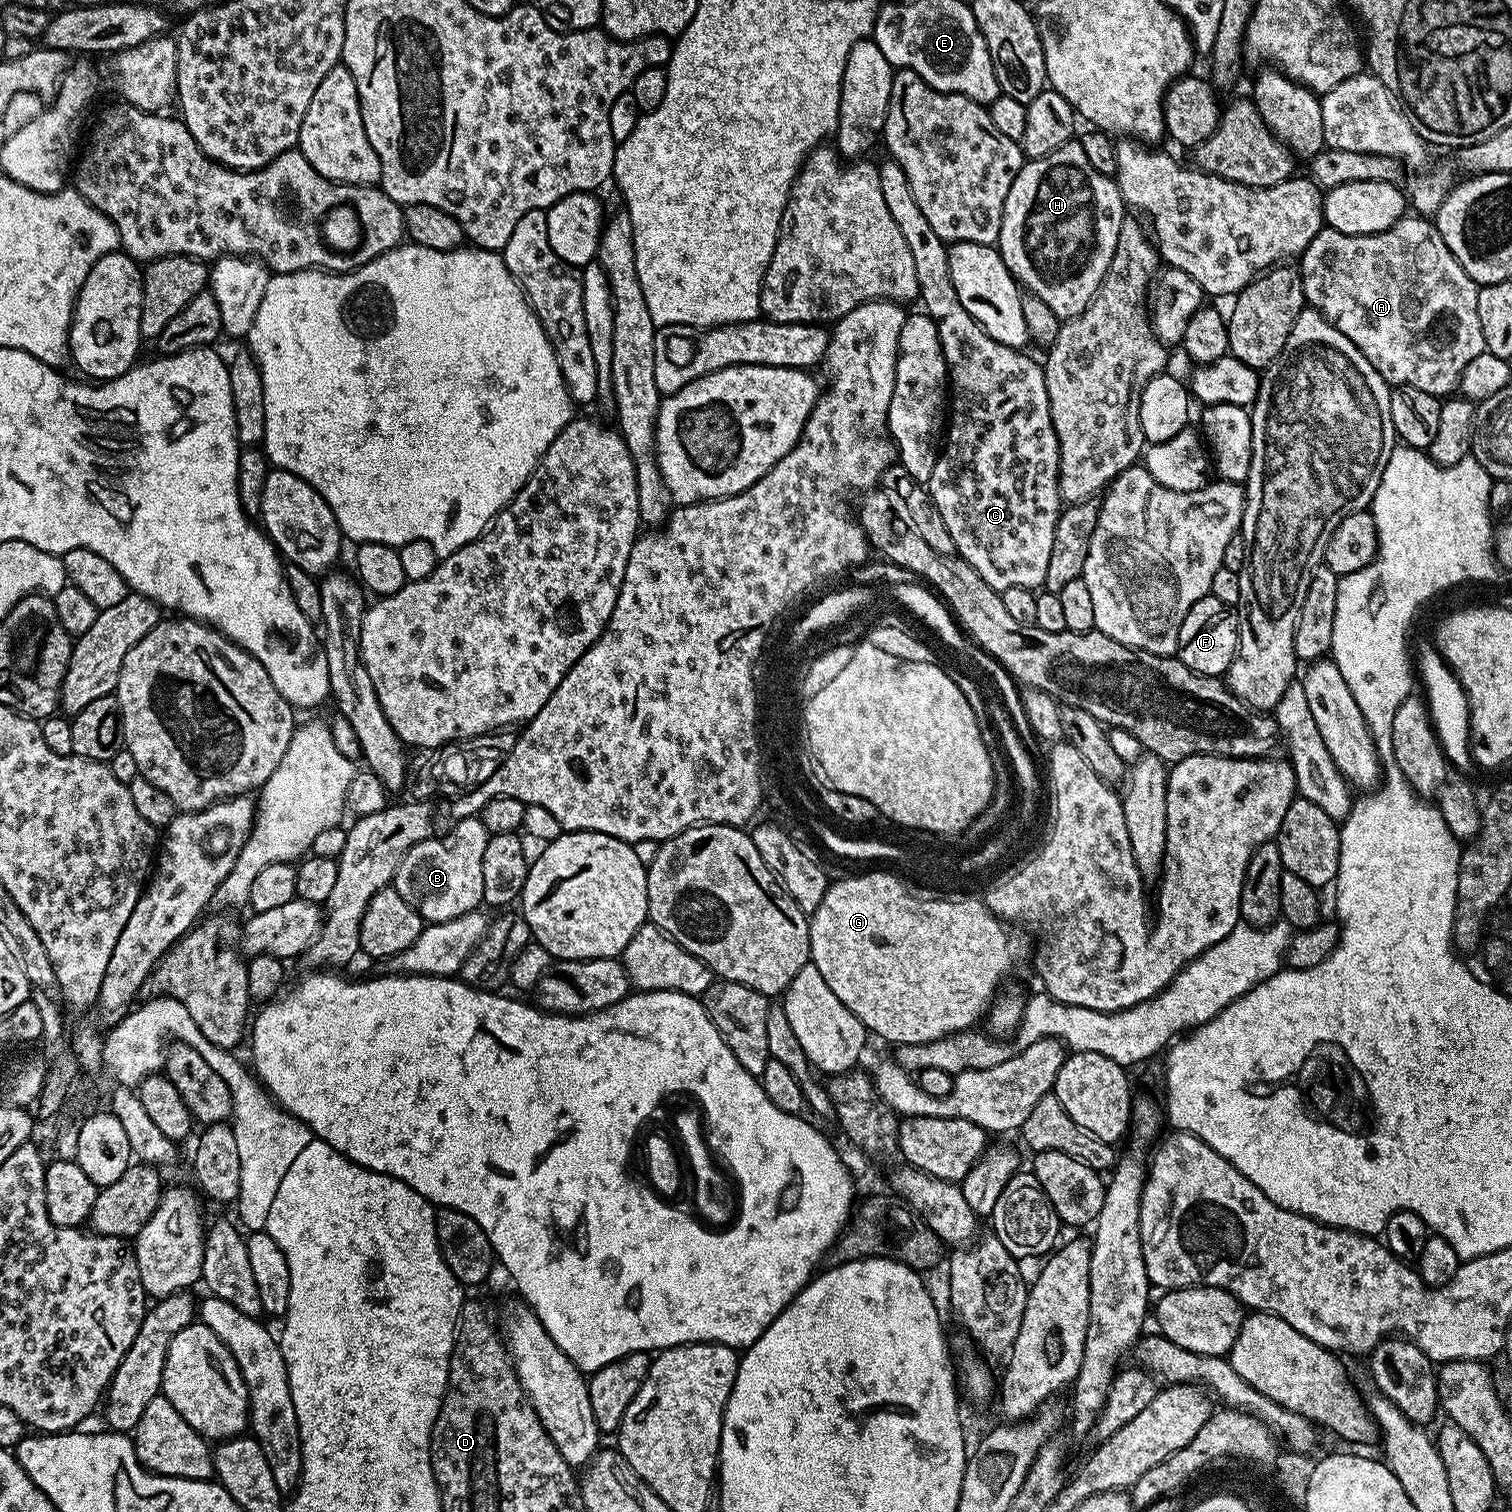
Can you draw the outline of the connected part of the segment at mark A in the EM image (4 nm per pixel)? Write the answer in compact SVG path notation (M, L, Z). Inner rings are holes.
M1405 214L1390 230L1369 236L1342 234L1325 226L1306 246L1298 267L1305 301L1366 354L1370 366L1389 386L1405 384L1437 398L1447 397L1459 389L1462 370L1485 352L1482 322L1478 322L1480 288L1450 254L1431 219Z

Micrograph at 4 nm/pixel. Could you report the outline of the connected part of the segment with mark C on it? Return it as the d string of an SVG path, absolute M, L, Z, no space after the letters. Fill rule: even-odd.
M891 158L879 161L878 167L880 169L878 182L882 182L882 199L886 201L886 207L890 210L895 224L898 225L898 231L902 234L902 238L906 238L906 246L910 246L910 255L914 257L914 271L918 277L918 290L920 291L918 300L919 303L924 303L921 304L923 311L927 312L929 318L938 326L938 338L942 342L942 354L948 367L950 415L946 420L946 439L943 441L934 462L934 474L930 474L926 485L928 493L932 495L934 506L938 506L938 514L942 518L942 522L946 522L946 530L950 530L950 538L956 547L955 555L966 561L989 586L995 588L999 593L1010 590L1010 586L1039 589L1046 578L1046 566L1050 566L1050 550L1054 550L1054 530L1062 511L1060 443L1052 421L1050 398L1046 394L1044 369L1037 361L1035 364L1030 357L1023 356L1025 354L1023 351L1010 346L1002 346L1002 342L994 342L994 338L990 338L990 334L986 334L984 327L965 310L962 302L958 302L958 290L954 290L954 278L950 278L949 245L942 238L938 238L936 231L930 227L930 221L922 215L922 209L918 207L918 202L914 202L914 190L910 190L910 181L906 178L906 170L902 170L902 166L898 166L898 162Z

